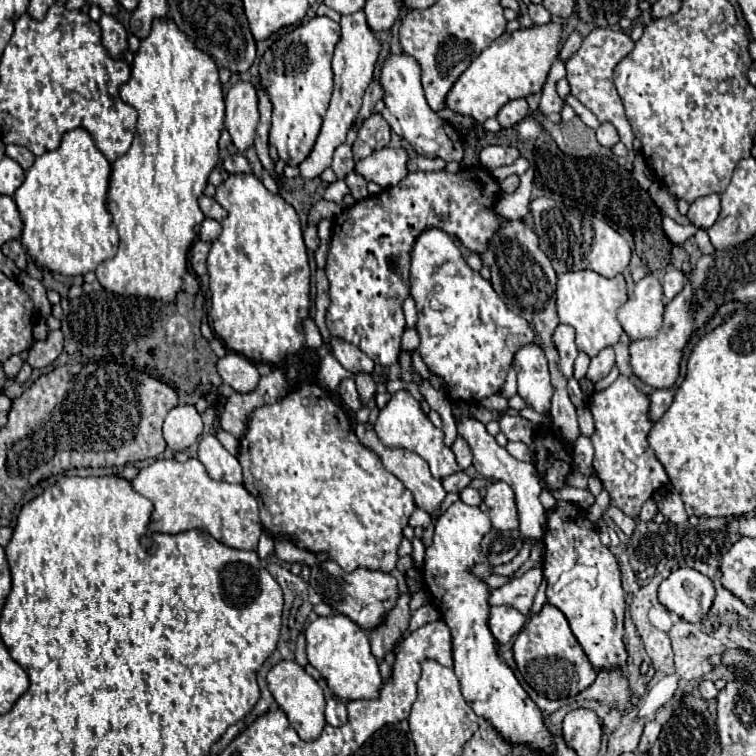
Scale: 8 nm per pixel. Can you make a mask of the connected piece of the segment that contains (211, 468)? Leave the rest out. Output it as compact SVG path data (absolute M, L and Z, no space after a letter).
M212 434L202 436L202 440L198 444L198 460L204 464L210 478L234 482L234 484L242 482L242 468L240 468L236 456L232 456L216 440L216 436L212 436Z

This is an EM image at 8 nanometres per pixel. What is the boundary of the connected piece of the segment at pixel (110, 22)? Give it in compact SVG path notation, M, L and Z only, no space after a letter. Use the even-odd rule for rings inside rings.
M102 14L100 26L102 26L102 42L106 42L106 50L110 50L114 58L122 58L122 54L128 48L128 32L122 26L122 22L112 14Z

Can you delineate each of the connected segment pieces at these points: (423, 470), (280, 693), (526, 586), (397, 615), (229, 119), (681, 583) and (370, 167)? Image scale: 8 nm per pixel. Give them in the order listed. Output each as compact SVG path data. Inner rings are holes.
M358 422L354 430L356 430L356 436L360 438L360 442L362 442L366 448L374 450L374 452L380 456L384 468L386 468L388 472L392 472L392 474L394 474L394 476L396 476L396 478L398 478L398 480L400 480L400 482L402 482L402 484L412 492L414 502L416 502L418 508L424 508L428 514L432 514L432 512L440 506L440 502L446 498L446 492L444 492L440 480L432 478L426 460L422 460L416 452L404 450L404 448L388 448L388 446L384 446L382 440L378 438L376 430L374 430L374 424L370 424L370 422L364 422L364 424Z
M282 660L268 672L268 688L278 702L280 710L286 712L292 728L302 740L314 740L326 726L324 720L324 694L318 682L294 660Z
M532 568L524 576L510 580L506 586L492 590L488 602L490 602L490 606L508 604L508 606L520 610L522 614L528 614L540 582L542 582L542 568Z
M402 594L398 598L398 602L396 602L396 608L388 614L386 622L382 626L378 626L378 628L374 628L374 630L368 632L372 654L378 660L378 664L382 664L384 656L388 652L392 652L394 644L398 642L398 638L408 630L408 622L412 618L408 602L410 602L410 596Z
M236 82L226 94L224 126L232 136L238 152L248 150L254 144L258 128L258 90L252 82Z
M694 568L674 570L658 588L660 604L686 622L700 622L708 614L714 596L716 590L710 578Z
M382 148L362 160L356 162L354 172L360 174L366 182L376 182L382 188L396 186L402 178L406 178L408 154L404 148Z

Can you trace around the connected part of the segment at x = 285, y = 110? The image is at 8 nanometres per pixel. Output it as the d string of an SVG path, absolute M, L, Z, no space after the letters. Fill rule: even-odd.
M316 16L280 36L260 58L260 88L268 92L272 102L270 144L276 146L278 156L290 166L298 166L308 158L320 132L334 86L330 62L338 38L340 24L326 16Z

